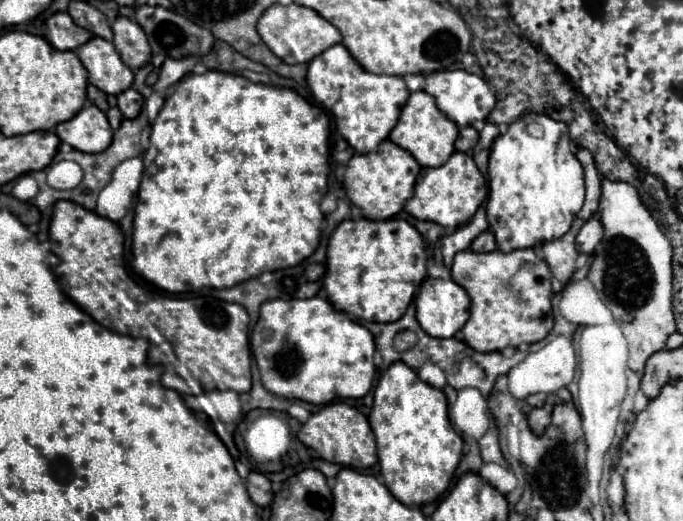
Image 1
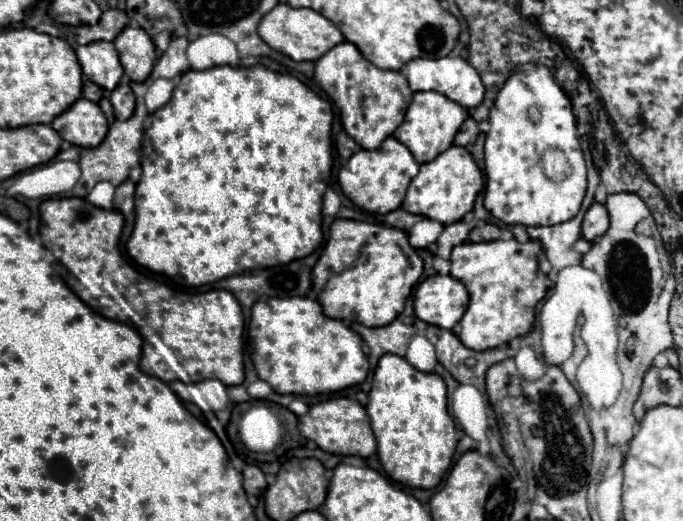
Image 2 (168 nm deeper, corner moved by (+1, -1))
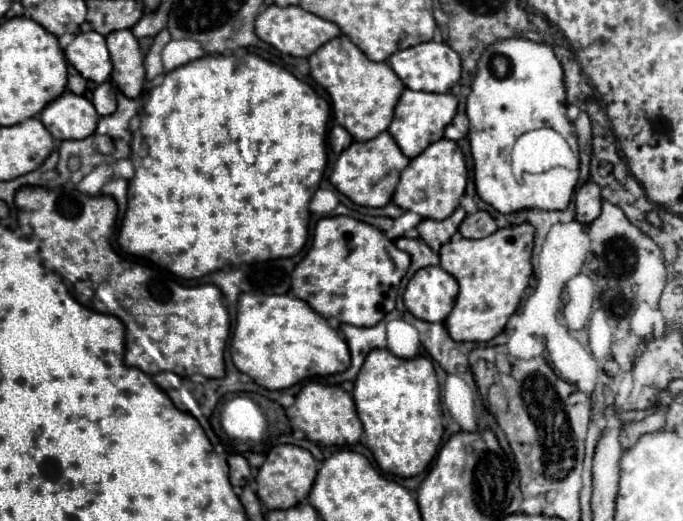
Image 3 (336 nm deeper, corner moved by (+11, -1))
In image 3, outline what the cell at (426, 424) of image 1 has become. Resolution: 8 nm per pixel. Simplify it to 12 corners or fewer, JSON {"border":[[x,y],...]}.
{"border":[[372,350],[352,398],[380,470],[442,444],[432,360]]}

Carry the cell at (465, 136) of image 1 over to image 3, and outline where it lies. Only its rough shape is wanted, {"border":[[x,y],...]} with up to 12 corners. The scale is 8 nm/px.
{"border":[[456,114],[444,138],[460,140],[468,134],[466,114]]}

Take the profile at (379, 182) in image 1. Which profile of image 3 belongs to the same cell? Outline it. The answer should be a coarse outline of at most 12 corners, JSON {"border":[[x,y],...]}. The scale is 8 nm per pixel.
{"border":[[388,132],[352,142],[332,186],[382,208],[410,160]]}

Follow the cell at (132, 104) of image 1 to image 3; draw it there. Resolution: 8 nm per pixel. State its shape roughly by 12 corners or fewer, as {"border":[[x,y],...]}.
{"border":[[112,82],[96,88],[92,104],[100,116],[116,112]]}

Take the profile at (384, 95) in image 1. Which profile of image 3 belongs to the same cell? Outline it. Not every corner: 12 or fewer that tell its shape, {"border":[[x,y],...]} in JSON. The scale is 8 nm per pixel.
{"border":[[348,38],[320,46],[310,76],[356,142],[388,128],[404,84]]}

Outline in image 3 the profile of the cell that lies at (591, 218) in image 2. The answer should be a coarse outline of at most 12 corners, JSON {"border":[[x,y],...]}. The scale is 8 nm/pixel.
{"border":[[600,186],[576,192],[576,220],[588,226],[600,216]]}

